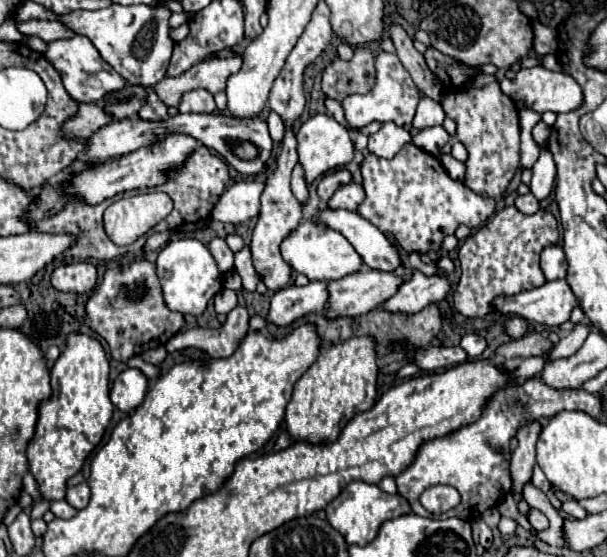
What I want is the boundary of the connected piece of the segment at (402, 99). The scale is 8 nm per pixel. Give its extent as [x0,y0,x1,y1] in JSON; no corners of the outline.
[341,51,421,129]

